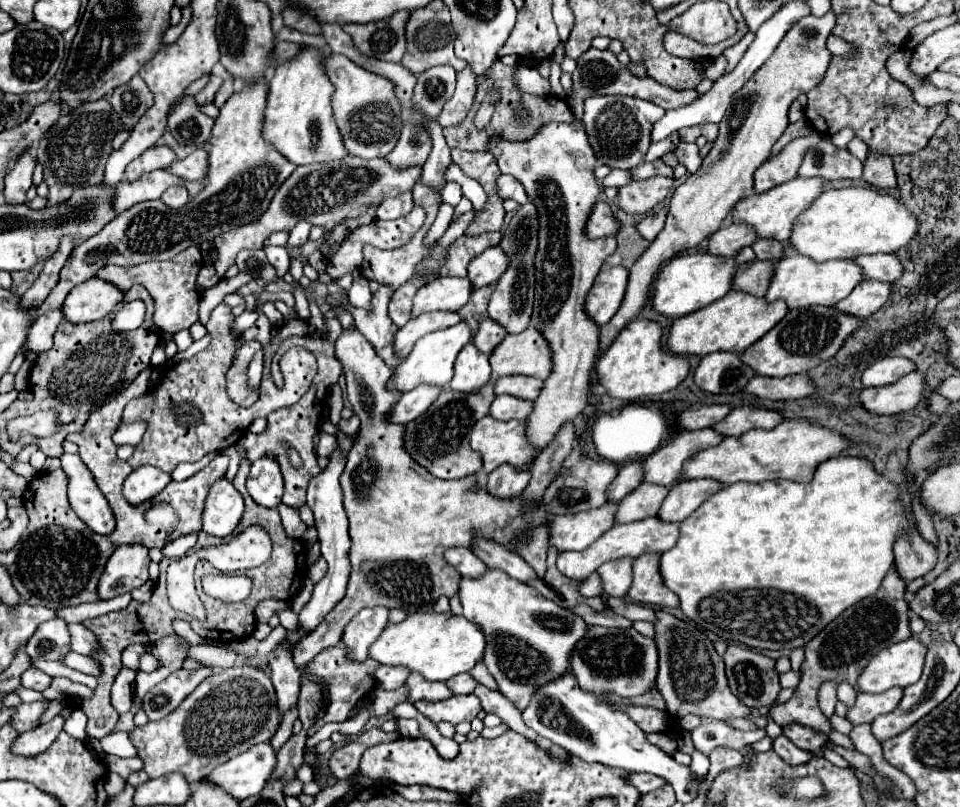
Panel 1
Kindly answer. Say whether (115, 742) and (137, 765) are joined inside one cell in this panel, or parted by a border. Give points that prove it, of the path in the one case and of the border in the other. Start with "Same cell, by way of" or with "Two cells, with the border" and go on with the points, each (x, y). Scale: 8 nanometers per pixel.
Two cells, with the border (105, 756), (116, 755), (117, 757), (122, 758), (133, 758), (138, 756)

